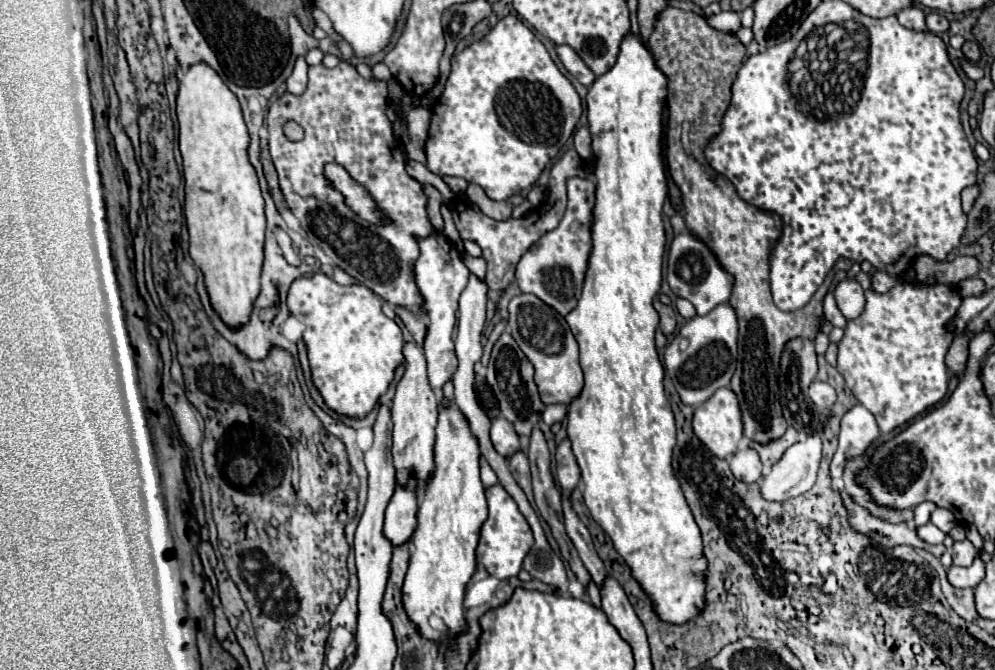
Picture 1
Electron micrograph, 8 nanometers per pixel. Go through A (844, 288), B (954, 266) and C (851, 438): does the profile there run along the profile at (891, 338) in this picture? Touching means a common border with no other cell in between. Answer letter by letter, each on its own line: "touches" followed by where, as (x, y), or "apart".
A: touches (862, 310)
B: touches (935, 283)
C: touches (873, 415)

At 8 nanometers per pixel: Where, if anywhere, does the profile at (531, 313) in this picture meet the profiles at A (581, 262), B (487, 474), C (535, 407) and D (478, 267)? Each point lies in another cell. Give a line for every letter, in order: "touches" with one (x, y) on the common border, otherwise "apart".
A: touches (543, 302)
B: apart
C: touches (529, 362)
D: apart

